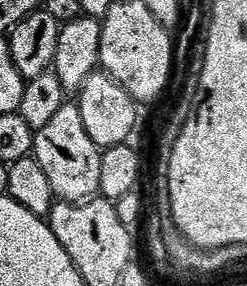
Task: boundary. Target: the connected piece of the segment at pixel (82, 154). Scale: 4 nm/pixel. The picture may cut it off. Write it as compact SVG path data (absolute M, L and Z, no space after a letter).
M75 102L64 103L61 110L49 121L45 127L35 133L34 158L41 162L41 170L49 177L49 186L53 186L53 194L60 200L69 204L82 204L85 200L98 197L101 186L101 149L89 138L89 130L85 130L85 122L81 122L79 105Z

